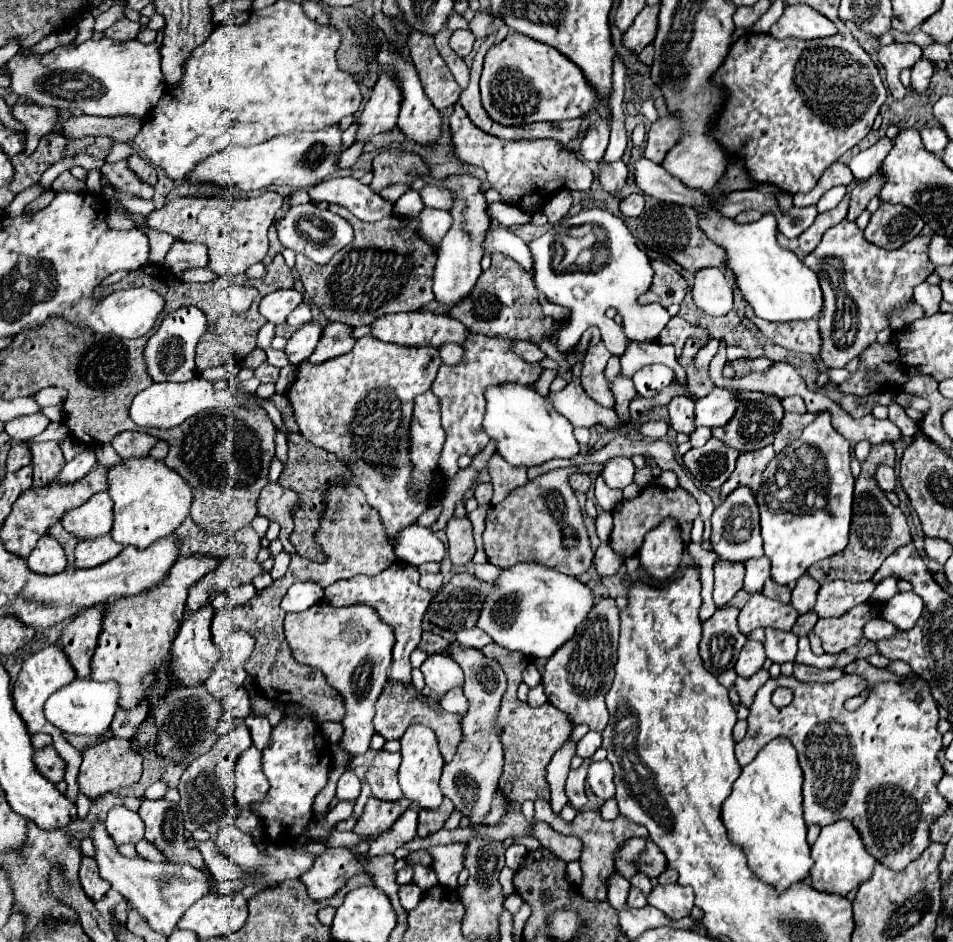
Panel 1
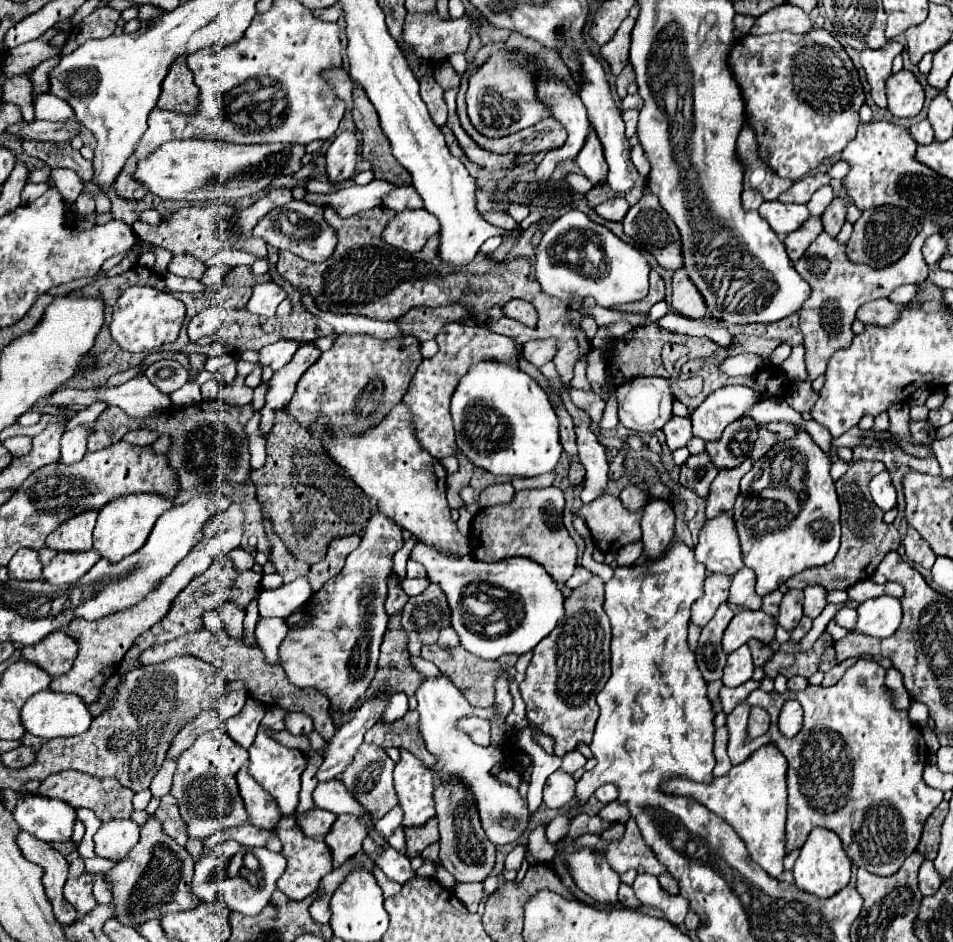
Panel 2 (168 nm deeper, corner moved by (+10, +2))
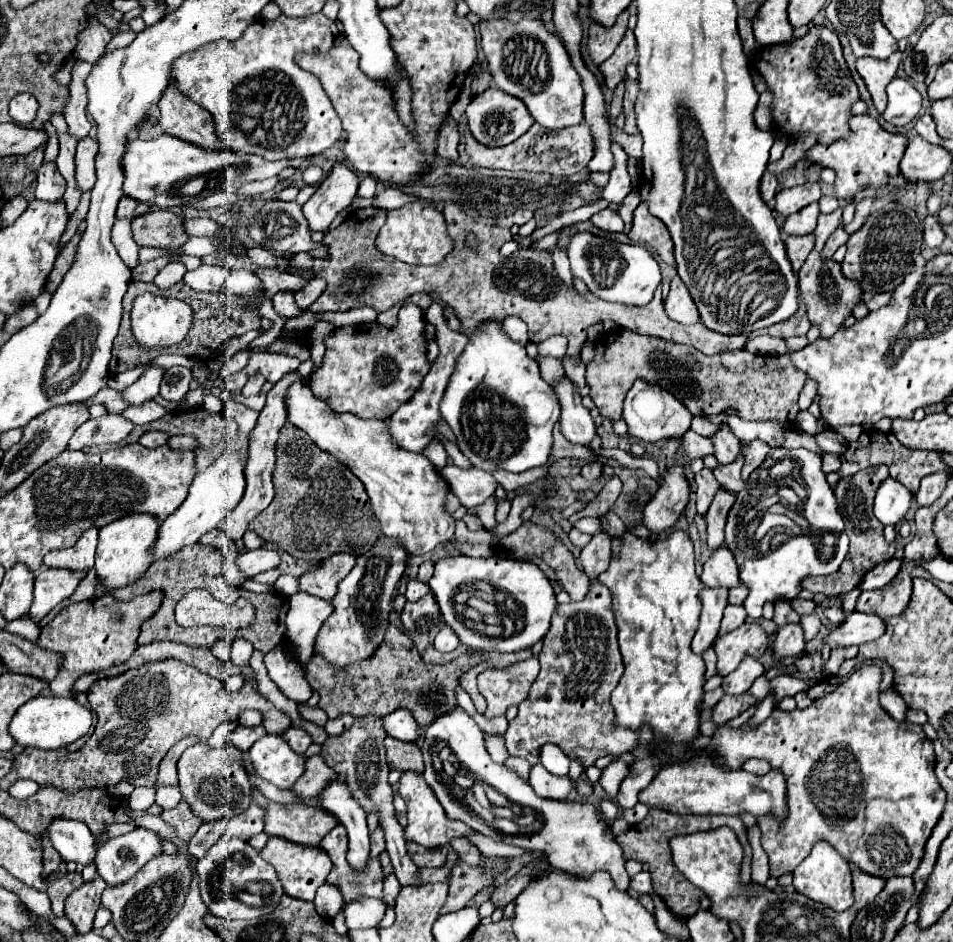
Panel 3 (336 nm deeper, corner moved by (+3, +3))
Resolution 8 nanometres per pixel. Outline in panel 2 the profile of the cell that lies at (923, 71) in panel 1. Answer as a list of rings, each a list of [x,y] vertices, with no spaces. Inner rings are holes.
[[[900,70],[892,74],[886,82],[886,110],[896,118],[914,118],[924,104],[924,88],[914,78],[914,74]]]

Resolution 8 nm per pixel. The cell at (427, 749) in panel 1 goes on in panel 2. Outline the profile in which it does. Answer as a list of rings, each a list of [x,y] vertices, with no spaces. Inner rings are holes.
[[[400,750],[402,760],[394,768],[394,788],[404,810],[402,826],[424,826],[436,816],[434,810],[434,772],[424,768],[422,762]]]

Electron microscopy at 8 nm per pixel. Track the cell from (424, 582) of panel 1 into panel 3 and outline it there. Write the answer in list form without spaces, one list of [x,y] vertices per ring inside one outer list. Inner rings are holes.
[[[411,579],[411,581],[407,583],[405,597],[407,597],[407,601],[417,601],[419,597],[425,597],[429,591],[431,591],[431,589],[429,589],[427,583],[421,583],[421,581],[417,581],[417,579]]]

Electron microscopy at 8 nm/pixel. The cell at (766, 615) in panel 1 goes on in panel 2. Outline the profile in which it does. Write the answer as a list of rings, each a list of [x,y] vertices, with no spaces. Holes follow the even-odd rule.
[[[740,610],[724,632],[722,650],[726,650],[726,654],[732,654],[752,638],[762,644],[770,644],[774,640],[774,626],[776,618],[764,614],[762,610]]]

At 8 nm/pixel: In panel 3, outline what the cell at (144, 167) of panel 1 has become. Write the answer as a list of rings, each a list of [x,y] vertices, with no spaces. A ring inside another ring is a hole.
[[[123,195],[121,201],[119,201],[119,207],[117,207],[117,217],[119,217],[119,219],[123,219],[123,217],[133,219],[133,217],[137,217],[137,215],[141,215],[141,213],[147,213],[149,209],[151,209],[149,203],[141,203],[141,201],[137,201],[137,199],[131,199],[131,197]]]

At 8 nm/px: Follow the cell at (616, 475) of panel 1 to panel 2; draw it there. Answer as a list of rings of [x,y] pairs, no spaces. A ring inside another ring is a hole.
[[[586,422],[574,424],[574,432],[576,432],[576,446],[578,446],[580,462],[586,468],[586,486],[580,494],[580,500],[584,504],[590,504],[608,486],[606,450],[598,442],[598,436],[590,428],[590,424],[586,424]]]

